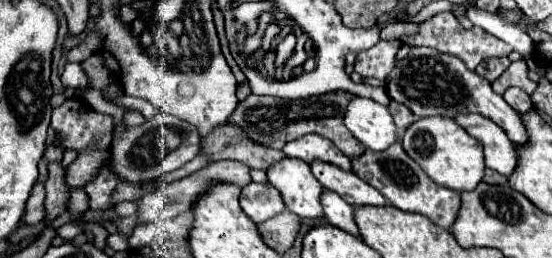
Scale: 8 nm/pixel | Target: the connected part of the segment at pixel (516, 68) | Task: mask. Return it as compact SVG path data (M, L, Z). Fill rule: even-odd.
M523 58L511 62L511 66L493 82L493 90L497 94L503 94L509 86L521 86L527 80L527 72L529 72L529 68Z

